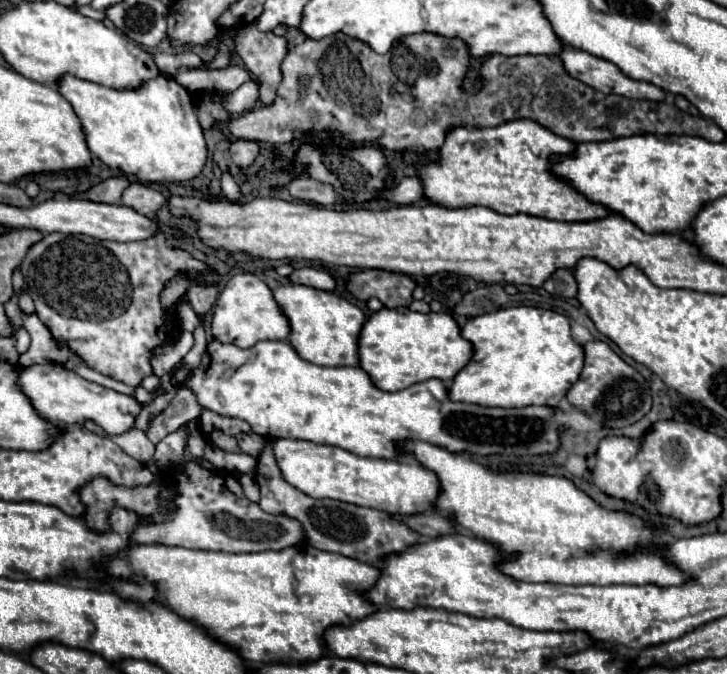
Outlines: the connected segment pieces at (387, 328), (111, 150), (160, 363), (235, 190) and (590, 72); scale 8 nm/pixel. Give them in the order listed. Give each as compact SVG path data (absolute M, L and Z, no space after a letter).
M407 307L381 309L361 327L359 365L381 391L401 391L409 385L441 379L451 381L471 359L471 343L459 333L459 325L449 313L415 313Z
M61 75L57 81L57 91L71 103L75 115L79 117L91 155L99 157L111 169L121 169L127 175L135 175L143 183L185 181L201 173L207 159L203 129L195 115L189 91L181 87L173 77L159 75L143 81L137 89L113 89L99 83L83 81L75 75Z
M181 331L181 335L175 339L175 343L169 345L161 345L153 351L153 375L163 377L165 373L169 373L183 357L185 353L191 349L193 345L193 335L187 331Z
M225 173L223 179L221 179L221 191L231 203L241 203L241 189L239 189L239 185L233 181L233 177L229 173Z
M563 47L561 53L557 55L565 67L565 71L583 81L585 85L601 91L601 93L613 93L613 95L623 95L629 99L649 99L649 101L663 101L665 91L647 83L647 81L633 81L625 77L613 63L599 59L591 53L573 49L573 47Z

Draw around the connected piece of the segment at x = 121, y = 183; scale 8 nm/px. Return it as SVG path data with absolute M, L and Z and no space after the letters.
M113 177L113 179L107 179L103 181L101 185L95 185L89 189L87 199L93 199L93 201L101 201L101 203L119 203L121 201L121 193L123 189L129 185L127 179L119 179L119 177Z

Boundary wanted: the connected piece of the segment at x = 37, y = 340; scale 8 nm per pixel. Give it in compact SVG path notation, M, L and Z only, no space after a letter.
M23 315L23 325L31 335L31 347L25 355L19 357L21 367L29 367L35 363L59 363L65 365L67 369L73 369L75 373L79 373L81 377L85 377L87 381L93 381L97 385L105 385L107 389L113 389L117 393L129 393L131 397L135 397L135 387L125 385L121 381L115 381L111 377L105 377L93 369L89 369L69 347L65 345L57 345L49 333L49 329L39 321L39 317L33 315Z

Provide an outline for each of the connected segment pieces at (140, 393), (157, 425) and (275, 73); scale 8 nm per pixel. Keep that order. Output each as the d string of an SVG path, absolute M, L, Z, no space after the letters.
M159 385L155 391L145 391L145 389L141 389L141 387L137 387L137 401L141 401L143 405L147 405L147 403L153 403L159 395L163 395L165 393L165 389Z
M179 387L167 409L163 409L159 415L151 417L147 437L153 443L159 443L169 433L177 431L183 423L189 423L191 419L201 415L201 405L197 403L195 395L187 387Z
M245 25L243 29L231 33L237 33L237 37L233 37L233 41L237 41L235 55L241 57L245 69L259 83L261 103L271 103L275 99L275 89L281 81L279 65L287 55L285 37L263 33L255 25Z

